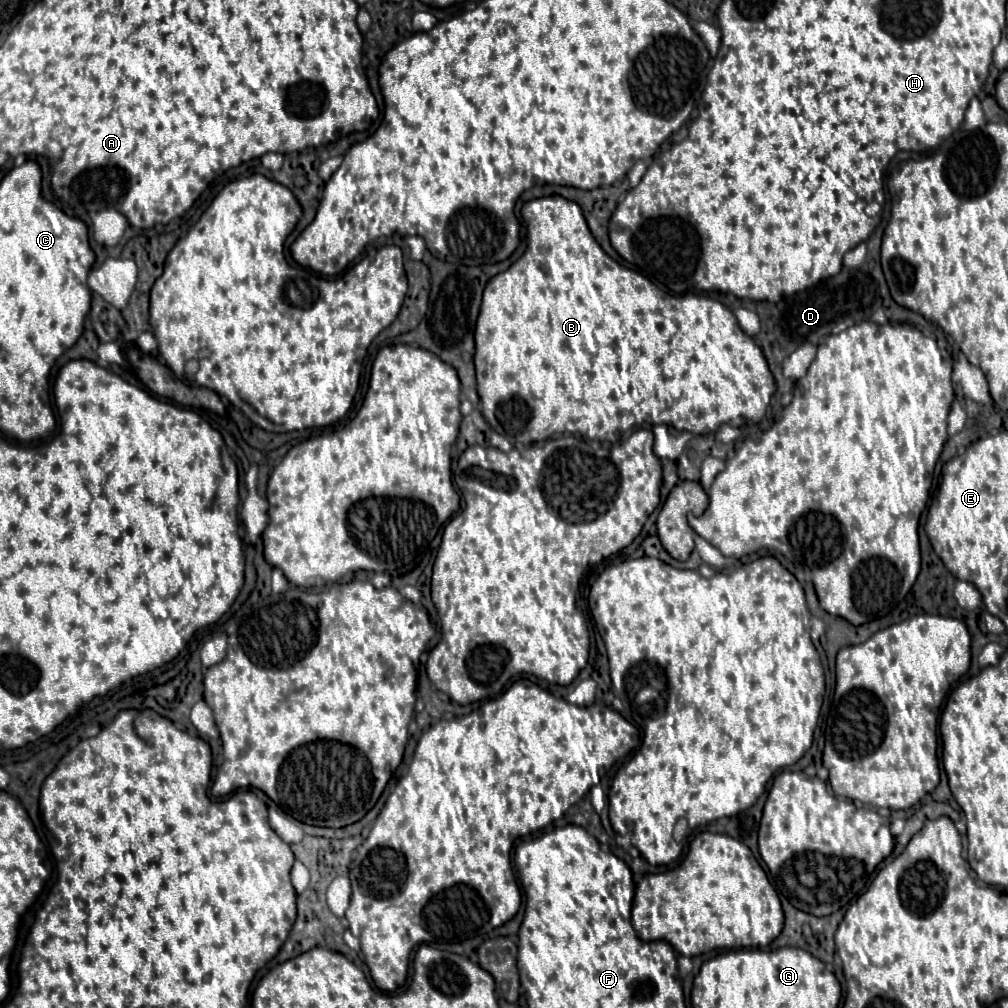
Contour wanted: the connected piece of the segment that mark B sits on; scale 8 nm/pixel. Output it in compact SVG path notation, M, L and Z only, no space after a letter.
M562 196L534 198L522 206L522 214L524 214L524 220L528 222L526 252L508 270L488 280L482 296L480 314L476 320L476 332L474 332L474 340L476 340L474 366L476 366L478 396L482 400L482 414L498 434L506 436L514 446L518 444L526 446L564 432L570 432L570 434L580 432L582 436L588 436L600 442L616 442L616 440L622 440L630 430L640 426L650 428L656 424L666 424L676 430L688 430L692 434L710 434L710 432L716 432L718 426L722 424L742 426L746 422L760 422L764 418L770 398L776 390L774 376L766 364L762 350L754 344L754 340L748 334L744 334L734 314L722 302L712 300L708 296L696 296L696 294L682 294L682 296L666 294L656 284L652 284L646 276L612 260L594 240L582 216L580 206L572 200L566 200Z

